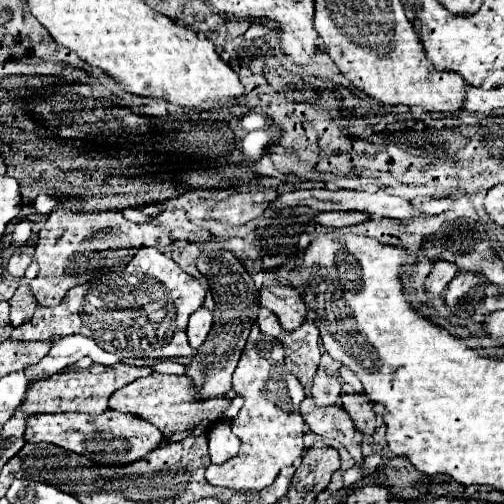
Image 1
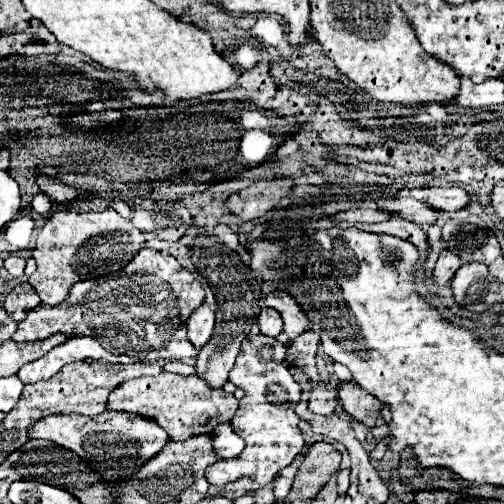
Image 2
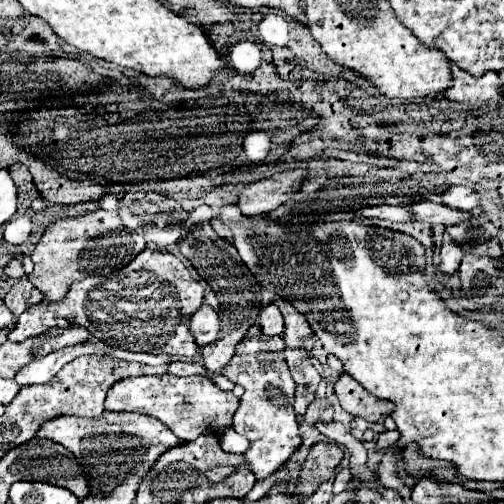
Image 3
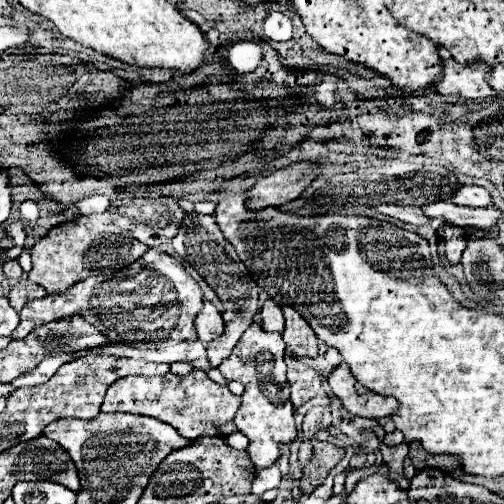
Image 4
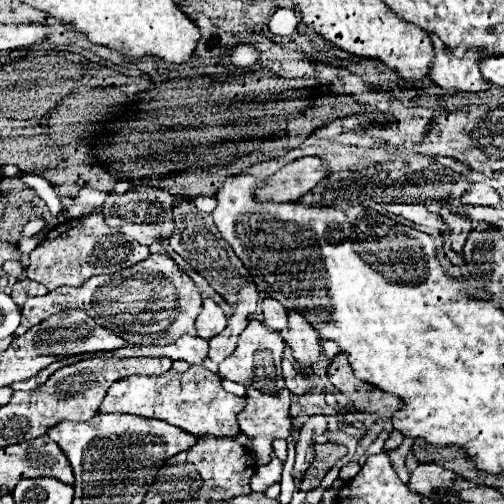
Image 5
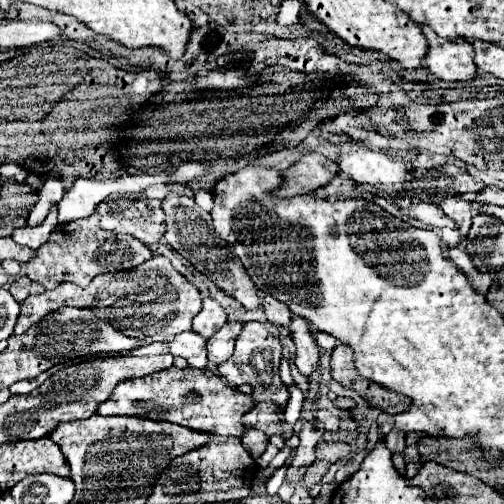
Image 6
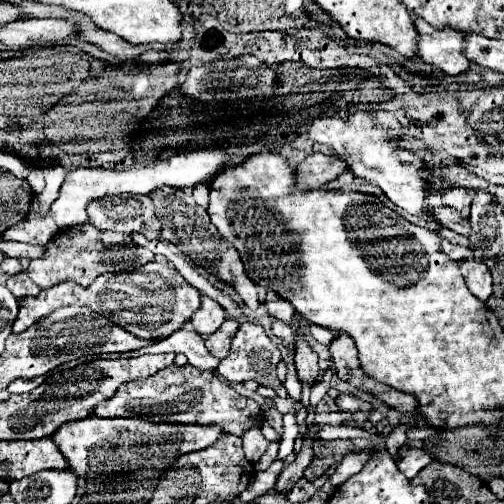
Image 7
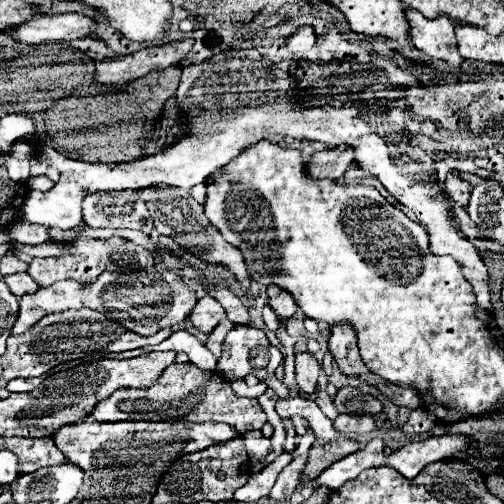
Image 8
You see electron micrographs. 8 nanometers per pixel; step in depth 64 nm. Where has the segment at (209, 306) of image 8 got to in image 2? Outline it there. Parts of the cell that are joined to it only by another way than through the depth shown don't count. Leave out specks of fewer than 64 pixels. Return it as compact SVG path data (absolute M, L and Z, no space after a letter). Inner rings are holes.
M202 304L200 308L196 308L196 312L192 312L192 316L186 322L188 328L188 340L194 344L196 350L200 350L212 336L212 328L214 328L214 312Z

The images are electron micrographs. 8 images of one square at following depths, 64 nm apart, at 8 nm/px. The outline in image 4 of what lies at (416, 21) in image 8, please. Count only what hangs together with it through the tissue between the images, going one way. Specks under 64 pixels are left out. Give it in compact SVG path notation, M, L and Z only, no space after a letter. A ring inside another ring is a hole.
M442 54L444 60L444 76L440 78L440 84L436 84L436 92L444 96L458 96L462 100L484 100L484 98L496 98L498 92L492 90L486 76L490 74L488 66L462 66L452 60L452 56Z

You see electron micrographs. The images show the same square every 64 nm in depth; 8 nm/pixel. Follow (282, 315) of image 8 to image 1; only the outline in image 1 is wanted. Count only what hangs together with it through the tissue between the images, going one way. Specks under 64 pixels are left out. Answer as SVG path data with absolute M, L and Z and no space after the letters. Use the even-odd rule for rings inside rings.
M260 308L256 322L258 322L258 326L260 326L260 332L266 334L266 336L278 338L280 332L282 332L280 322L276 320L276 316L272 316L272 312L268 312L268 308Z

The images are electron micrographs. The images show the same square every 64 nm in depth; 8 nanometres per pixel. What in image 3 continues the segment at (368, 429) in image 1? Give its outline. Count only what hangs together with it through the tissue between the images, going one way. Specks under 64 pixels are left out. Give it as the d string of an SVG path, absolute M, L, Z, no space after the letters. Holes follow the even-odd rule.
M342 374L338 382L334 384L334 392L342 404L342 408L354 416L360 416L368 422L378 422L382 416L390 414L394 404L388 400L380 400L368 390L364 390L354 378L348 374Z

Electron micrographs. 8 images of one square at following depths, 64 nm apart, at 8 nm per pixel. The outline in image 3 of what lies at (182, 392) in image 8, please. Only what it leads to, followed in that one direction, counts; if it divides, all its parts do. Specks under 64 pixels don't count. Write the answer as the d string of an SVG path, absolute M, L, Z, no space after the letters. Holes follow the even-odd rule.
M174 374L162 376L136 376L128 380L120 380L108 390L106 410L122 410L122 412L138 412L160 420L166 428L174 432L184 442L196 440L196 436L204 432L218 434L220 430L232 426L232 416L238 408L238 398L232 392L220 390L206 376L188 376L180 378Z

